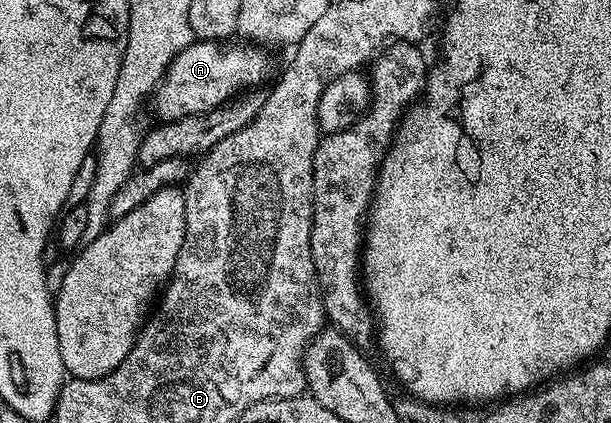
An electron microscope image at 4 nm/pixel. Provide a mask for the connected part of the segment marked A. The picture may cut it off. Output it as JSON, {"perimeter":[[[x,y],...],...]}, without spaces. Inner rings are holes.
{"perimeter":[[[193,41],[175,57],[152,94],[152,105],[154,103],[159,120],[203,115],[217,107],[227,106],[231,100],[243,94],[241,91],[245,87],[254,87],[265,81],[270,71],[270,59],[262,52],[265,50],[258,45],[234,42],[223,45],[218,41]]]}

